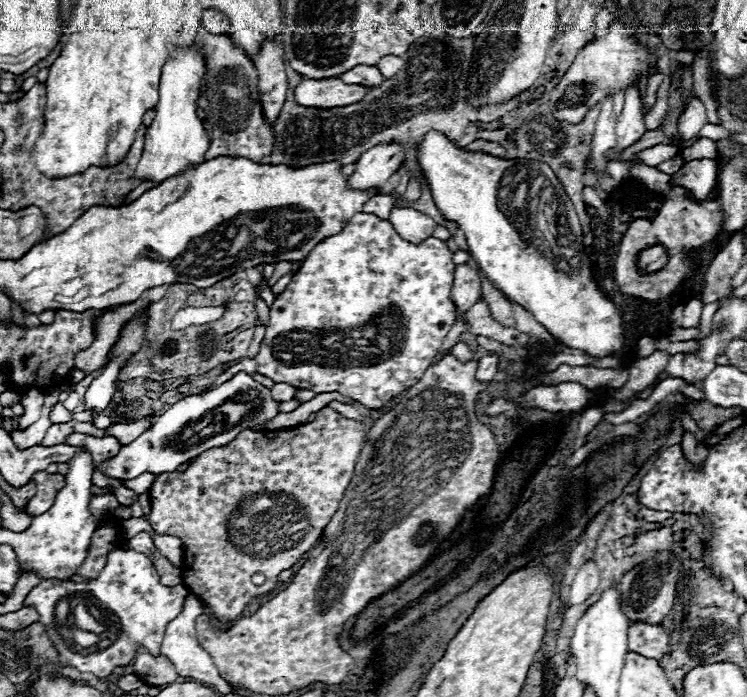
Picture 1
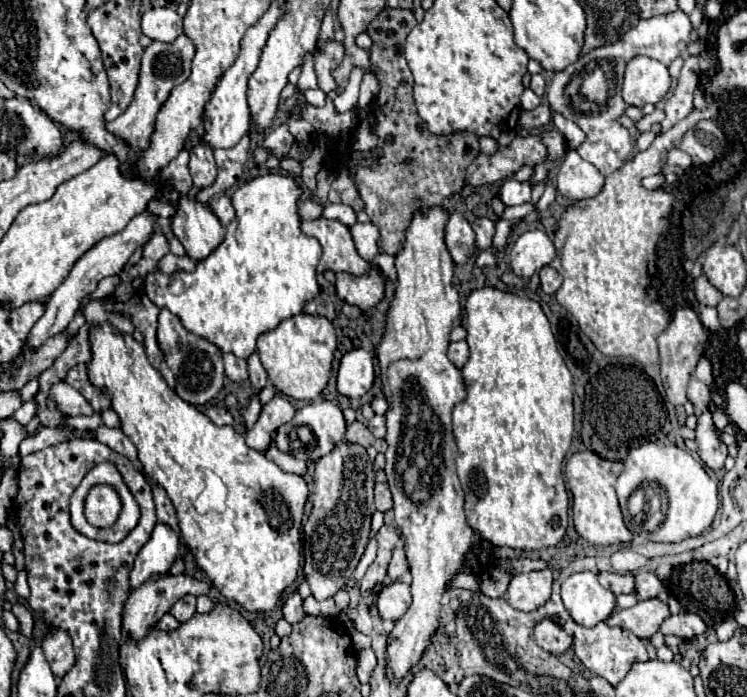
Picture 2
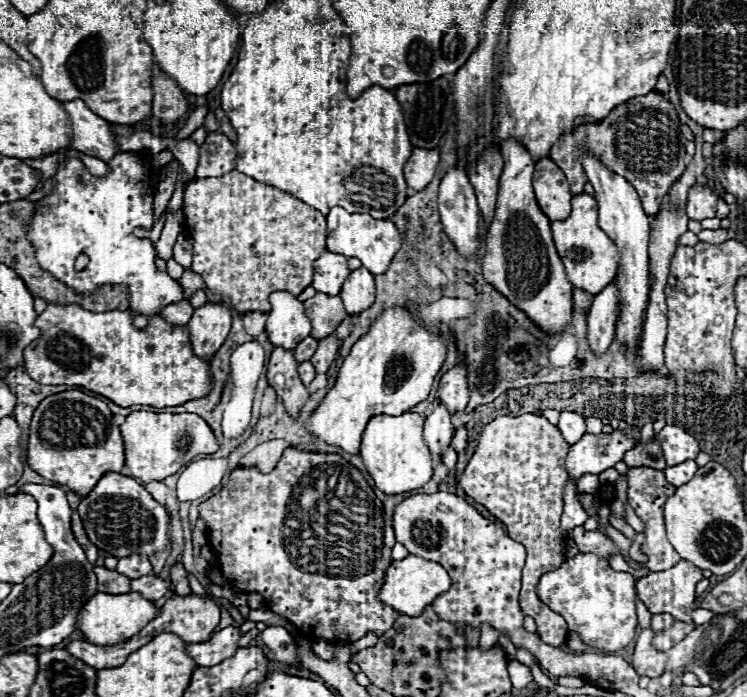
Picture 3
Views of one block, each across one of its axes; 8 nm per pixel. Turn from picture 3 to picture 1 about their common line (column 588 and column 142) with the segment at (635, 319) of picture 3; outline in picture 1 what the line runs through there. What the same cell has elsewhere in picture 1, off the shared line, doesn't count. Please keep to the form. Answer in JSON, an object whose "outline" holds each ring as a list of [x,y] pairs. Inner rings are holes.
{"outline":[[[176,50],[172,54],[172,60],[166,62],[160,76],[160,98],[156,104],[156,118],[152,126],[146,130],[146,144],[140,158],[140,164],[136,168],[136,178],[142,182],[156,182],[162,184],[164,180],[188,170],[190,164],[204,162],[204,154],[210,146],[210,138],[196,116],[198,108],[198,96],[200,96],[200,82],[206,74],[204,58],[202,54],[194,50],[180,52]]]}

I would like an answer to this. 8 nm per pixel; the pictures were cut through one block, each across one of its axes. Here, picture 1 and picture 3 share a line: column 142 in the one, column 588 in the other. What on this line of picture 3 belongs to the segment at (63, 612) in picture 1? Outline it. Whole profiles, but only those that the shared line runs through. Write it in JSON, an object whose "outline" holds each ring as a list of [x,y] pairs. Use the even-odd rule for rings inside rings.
{"outline":[[[578,554],[566,560],[558,570],[546,572],[538,582],[538,596],[554,612],[562,614],[568,628],[596,654],[612,654],[626,648],[636,636],[634,576],[614,572],[606,560],[596,554]]]}

